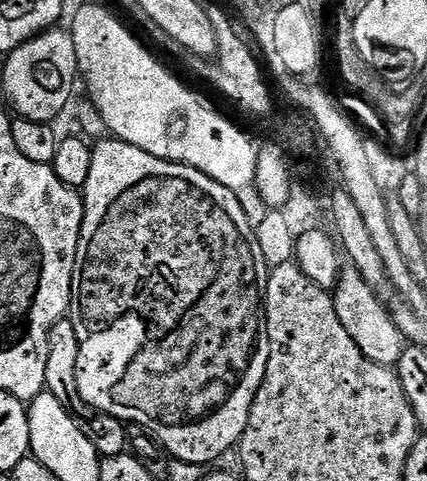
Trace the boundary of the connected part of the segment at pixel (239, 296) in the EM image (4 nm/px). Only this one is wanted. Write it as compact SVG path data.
M106 137L93 147L91 173L87 173L83 198L85 212L67 312L67 317L75 325L75 333L79 336L79 397L82 403L115 417L123 424L134 423L137 429L152 435L174 460L210 465L220 455L227 454L232 447L234 450L240 444L247 429L255 393L259 393L259 385L267 369L269 342L265 320L265 290L271 268L264 260L256 239L254 220L249 220L244 205L237 200L240 199L238 192L219 185L219 181L199 173L199 169L160 159L116 137Z

